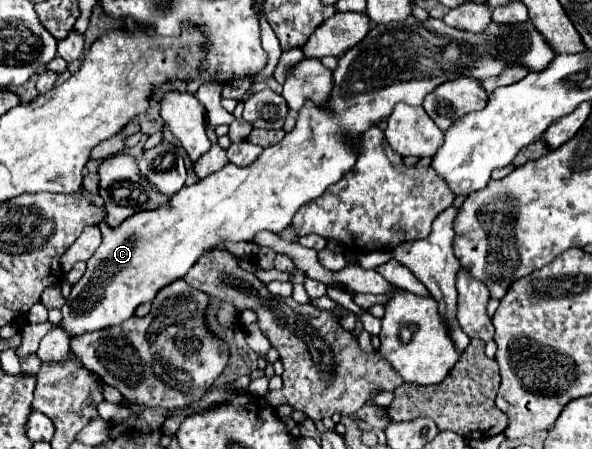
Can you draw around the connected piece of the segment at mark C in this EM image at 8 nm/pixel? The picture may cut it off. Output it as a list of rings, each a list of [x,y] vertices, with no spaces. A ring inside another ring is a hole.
[[[409,16],[403,22],[375,24],[369,34],[349,48],[345,54],[337,58],[337,68],[333,72],[333,90],[329,100],[319,106],[311,100],[299,110],[295,128],[283,136],[281,142],[263,150],[263,154],[249,166],[239,168],[235,164],[225,164],[221,170],[201,178],[193,186],[185,186],[179,194],[171,196],[171,202],[157,210],[143,210],[129,216],[121,226],[109,228],[101,222],[103,242],[97,252],[89,258],[87,270],[83,278],[73,284],[71,296],[61,306],[61,324],[59,328],[67,332],[71,338],[111,328],[133,316],[135,308],[143,302],[151,302],[157,296],[161,286],[183,278],[189,268],[205,254],[205,250],[217,246],[219,242],[251,242],[253,234],[261,230],[269,230],[281,234],[291,226],[293,214],[313,198],[319,198],[331,184],[339,182],[343,174],[347,174],[357,162],[359,144],[355,142],[365,130],[389,118],[393,106],[397,102],[413,102],[413,106],[421,106],[425,96],[431,94],[443,82],[471,76],[475,80],[485,80],[491,76],[499,76],[507,66],[521,64],[531,72],[541,72],[549,66],[549,62],[557,56],[557,52],[547,44],[547,40],[535,30],[531,20],[521,24],[497,24],[491,22],[481,34],[473,34],[467,30],[451,28],[441,18],[417,20]]]

